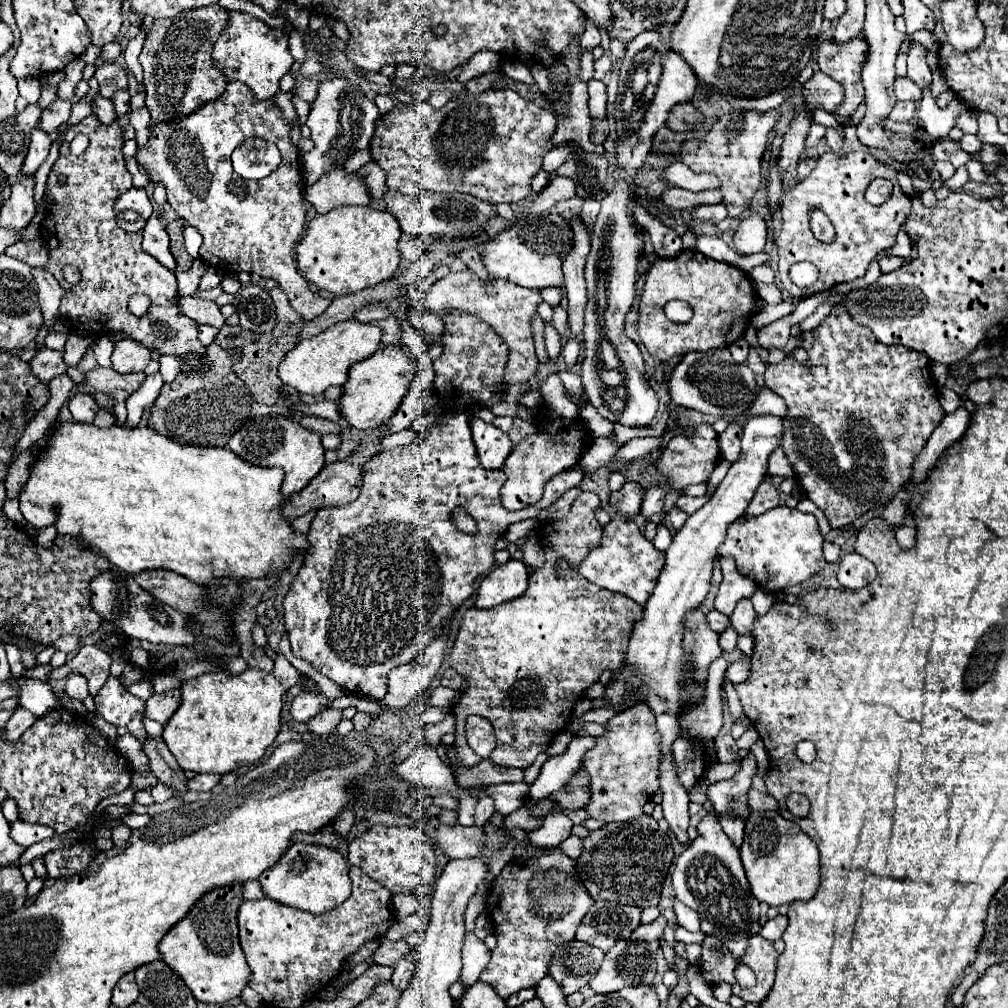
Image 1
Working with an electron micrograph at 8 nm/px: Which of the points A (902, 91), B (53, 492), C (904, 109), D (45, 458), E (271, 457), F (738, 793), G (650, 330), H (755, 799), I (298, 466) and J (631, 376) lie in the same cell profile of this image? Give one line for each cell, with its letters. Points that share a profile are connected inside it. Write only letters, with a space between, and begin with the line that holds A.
A
B D
C
E I
F
G
H
J

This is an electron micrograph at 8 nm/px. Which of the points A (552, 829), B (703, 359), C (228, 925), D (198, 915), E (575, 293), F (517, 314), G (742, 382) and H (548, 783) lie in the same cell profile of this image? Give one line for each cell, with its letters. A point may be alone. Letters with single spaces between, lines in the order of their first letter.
A
B G
C D
E
F
H

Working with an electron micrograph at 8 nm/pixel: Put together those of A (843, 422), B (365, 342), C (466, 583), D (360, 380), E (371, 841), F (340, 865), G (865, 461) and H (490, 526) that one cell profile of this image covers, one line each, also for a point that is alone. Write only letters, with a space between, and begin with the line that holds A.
A G
B
C H
D
E
F

